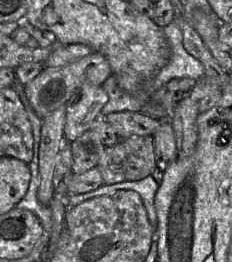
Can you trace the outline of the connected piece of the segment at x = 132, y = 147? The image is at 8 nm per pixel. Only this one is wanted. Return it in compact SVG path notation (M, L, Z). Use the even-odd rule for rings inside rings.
M152 135L121 139L126 151L126 181L139 181L156 169L154 139Z

